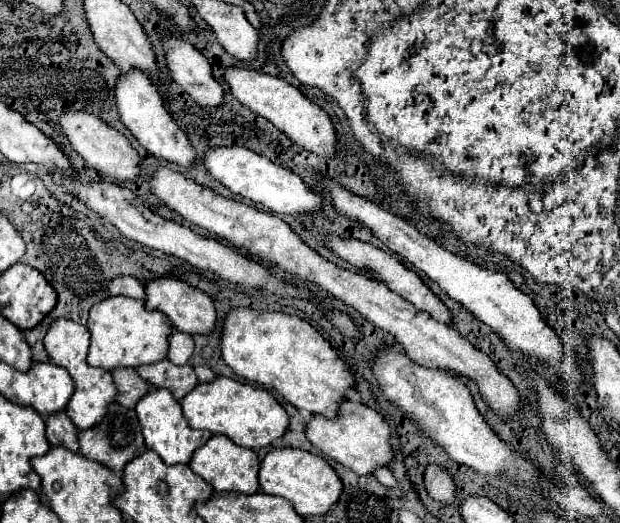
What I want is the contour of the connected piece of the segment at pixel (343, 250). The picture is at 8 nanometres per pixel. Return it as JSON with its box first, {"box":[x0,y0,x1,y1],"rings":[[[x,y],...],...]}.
{"box":[325,237,453,325],"rings":[[[327,237],[325,243],[327,243],[327,247],[329,247],[335,255],[339,255],[339,257],[341,257],[343,261],[347,261],[349,265],[353,265],[353,267],[357,267],[357,269],[365,269],[371,277],[375,277],[377,281],[385,283],[391,291],[395,291],[397,295],[401,295],[403,299],[407,299],[409,303],[413,303],[413,305],[419,307],[421,311],[427,311],[433,319],[437,319],[437,321],[441,321],[441,323],[445,323],[445,325],[451,325],[451,321],[453,321],[451,311],[449,311],[449,309],[443,305],[443,301],[419,279],[419,275],[413,273],[411,269],[407,269],[397,257],[393,257],[393,255],[381,251],[379,247],[373,247],[373,245],[369,245],[369,243],[357,241],[357,239]]]}

